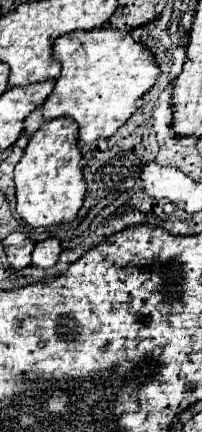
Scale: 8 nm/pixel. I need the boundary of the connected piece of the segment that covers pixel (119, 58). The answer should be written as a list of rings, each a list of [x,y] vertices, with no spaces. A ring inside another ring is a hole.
[[[99,28],[91,32],[79,30],[63,34],[53,44],[53,58],[61,64],[61,76],[47,102],[25,120],[25,136],[31,136],[47,120],[67,116],[79,124],[79,146],[93,148],[99,138],[111,138],[129,120],[137,110],[139,98],[159,76],[151,52],[125,30]]]

